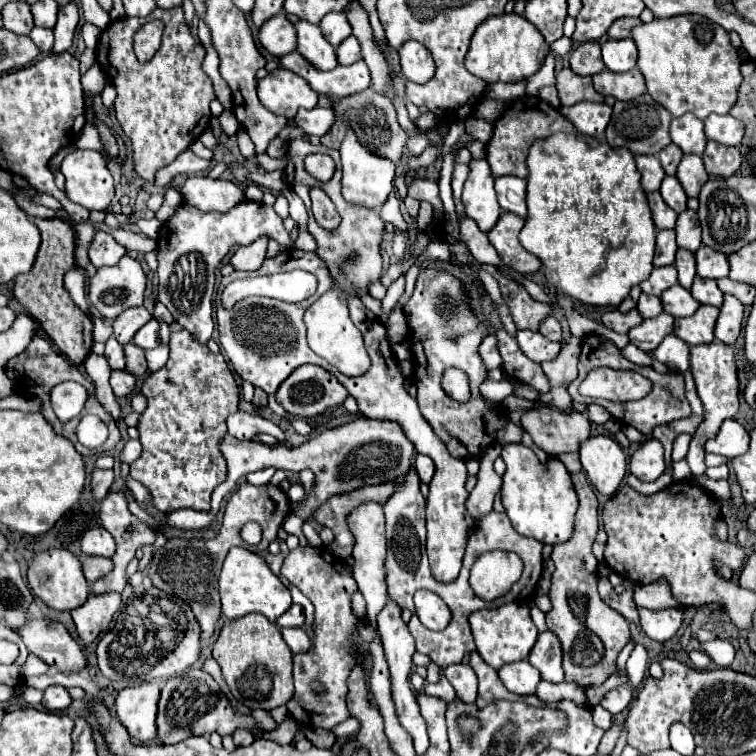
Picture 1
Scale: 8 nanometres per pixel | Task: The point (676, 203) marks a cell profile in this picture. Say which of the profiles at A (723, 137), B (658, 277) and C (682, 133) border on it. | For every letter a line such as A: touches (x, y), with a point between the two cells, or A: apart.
A: apart
B: apart
C: apart

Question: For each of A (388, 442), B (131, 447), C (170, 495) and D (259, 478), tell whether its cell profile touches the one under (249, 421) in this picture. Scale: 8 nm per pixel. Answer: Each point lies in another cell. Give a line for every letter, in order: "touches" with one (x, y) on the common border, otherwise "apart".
A: touches (239, 438)
B: apart
C: touches (226, 419)
D: apart

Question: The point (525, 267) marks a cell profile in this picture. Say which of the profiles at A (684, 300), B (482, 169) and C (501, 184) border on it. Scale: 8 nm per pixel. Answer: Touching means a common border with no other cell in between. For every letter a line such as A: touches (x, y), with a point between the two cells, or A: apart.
A: apart
B: touches (495, 224)
C: touches (514, 213)

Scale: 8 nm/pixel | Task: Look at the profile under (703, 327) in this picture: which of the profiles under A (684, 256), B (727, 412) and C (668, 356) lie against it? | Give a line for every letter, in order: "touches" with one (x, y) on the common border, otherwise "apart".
A: apart
B: touches (702, 344)
C: touches (681, 339)

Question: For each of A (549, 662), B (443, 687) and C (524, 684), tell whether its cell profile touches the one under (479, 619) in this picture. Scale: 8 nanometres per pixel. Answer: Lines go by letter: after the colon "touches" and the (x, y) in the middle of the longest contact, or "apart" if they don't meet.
A: touches (533, 646)
B: apart
C: touches (512, 662)

